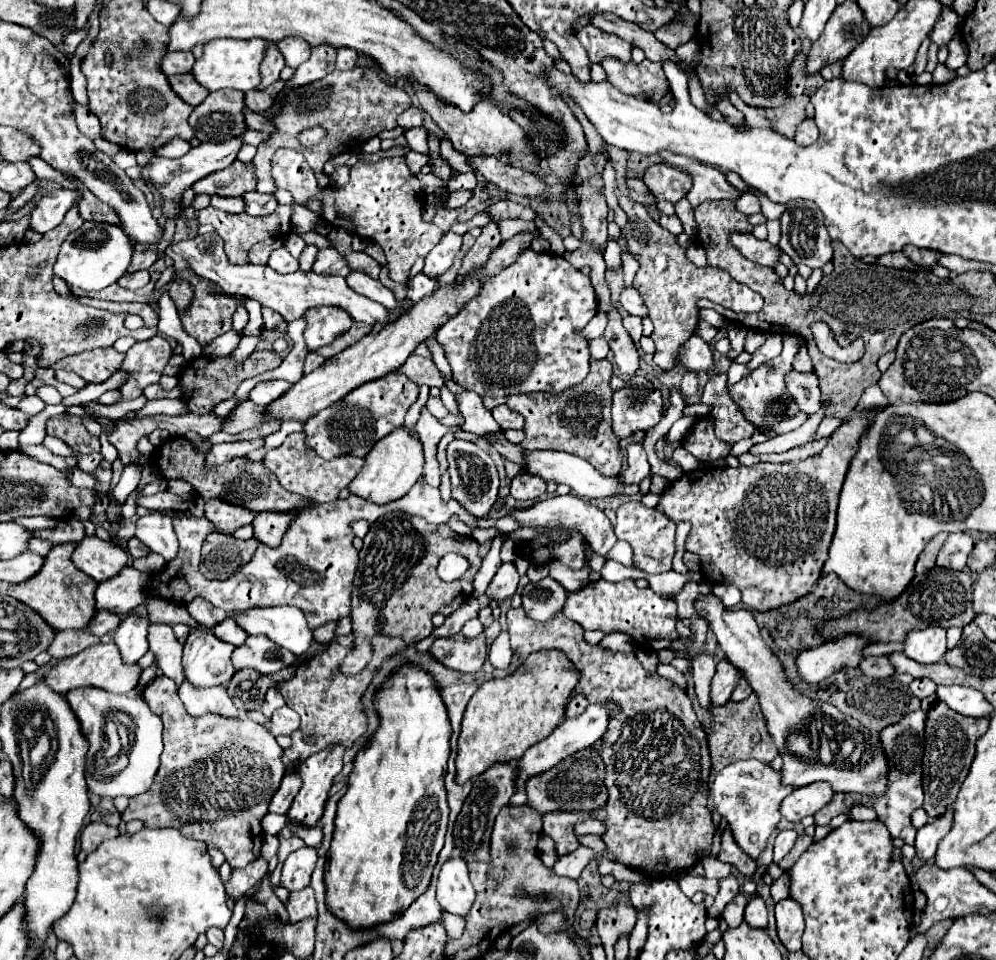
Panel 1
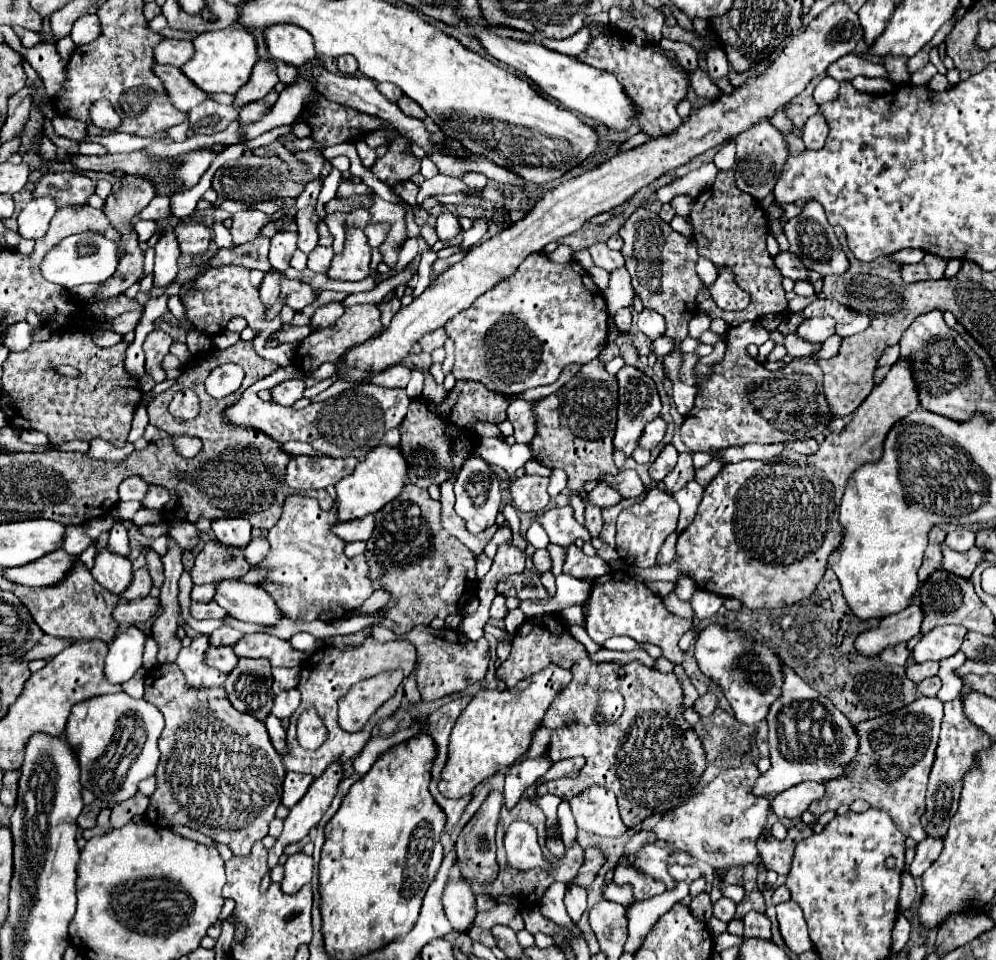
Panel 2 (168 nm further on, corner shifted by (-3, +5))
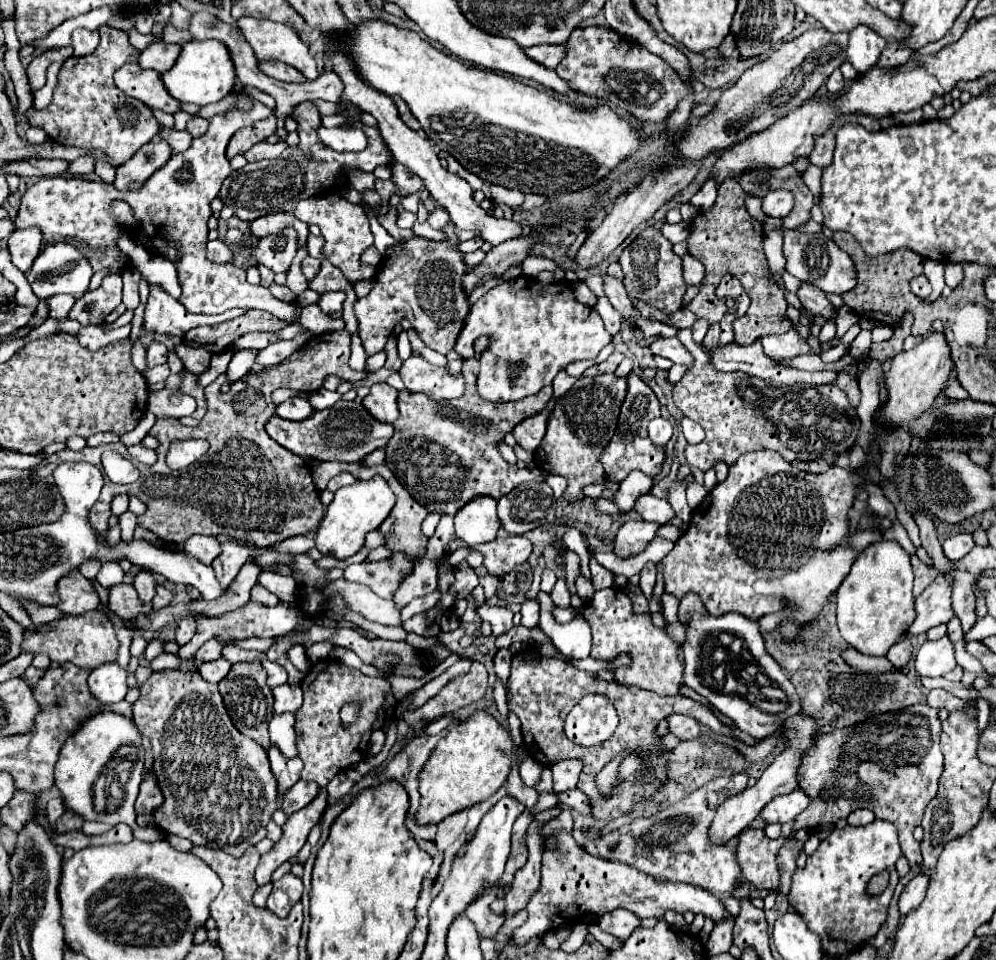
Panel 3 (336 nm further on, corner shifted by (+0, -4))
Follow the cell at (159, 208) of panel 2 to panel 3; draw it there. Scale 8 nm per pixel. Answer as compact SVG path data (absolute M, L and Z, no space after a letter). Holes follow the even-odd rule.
M125 230L122 231L122 237L120 237L118 245L122 247L124 253L134 255L132 265L140 271L140 277L144 281L148 281L148 285L162 287L174 299L180 297L180 285L178 285L178 277L176 277L176 267L168 259L152 257L144 247L134 245Z

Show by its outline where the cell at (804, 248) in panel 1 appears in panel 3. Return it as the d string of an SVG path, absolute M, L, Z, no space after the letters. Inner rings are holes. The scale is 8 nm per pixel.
M786 229L784 231L784 257L786 257L786 271L790 275L826 293L842 295L856 285L856 267L852 259L824 233L802 233L802 231Z

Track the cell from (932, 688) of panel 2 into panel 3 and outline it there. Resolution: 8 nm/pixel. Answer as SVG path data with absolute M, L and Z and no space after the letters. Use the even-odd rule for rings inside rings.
M934 689L928 695L928 705L930 707L934 707L934 709L948 709L950 713L952 711L960 711L960 707L964 707L964 703L966 703L964 699L958 699L958 697L950 695L944 689Z

